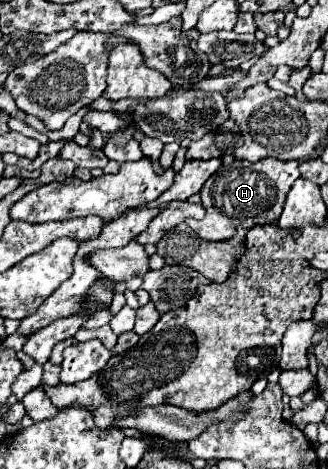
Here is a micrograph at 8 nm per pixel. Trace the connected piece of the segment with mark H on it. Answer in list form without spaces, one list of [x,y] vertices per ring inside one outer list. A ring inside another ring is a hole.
[[[236,159],[232,165],[222,165],[202,187],[200,197],[206,209],[204,219],[186,219],[192,231],[204,241],[226,241],[236,233],[236,227],[254,227],[278,223],[286,195],[294,181],[300,177],[302,161],[260,159],[258,163]],[[276,187],[276,191],[274,191]]]

